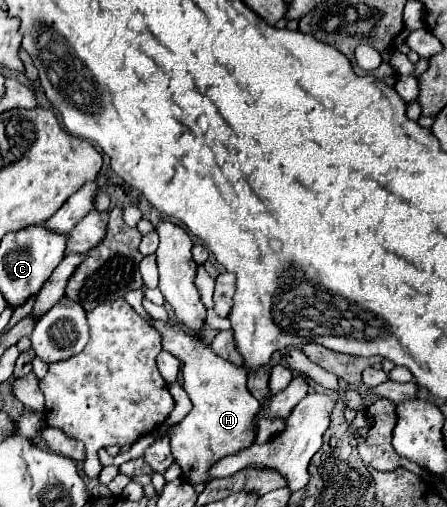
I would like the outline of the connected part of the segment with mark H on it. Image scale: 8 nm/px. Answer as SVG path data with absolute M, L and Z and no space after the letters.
M156 321L154 327L162 333L164 351L182 361L184 389L194 403L194 409L170 433L170 449L174 461L182 467L188 483L208 481L208 467L220 457L234 455L254 443L254 415L260 403L246 389L248 371L218 357L206 341L190 333L174 333L166 323Z

